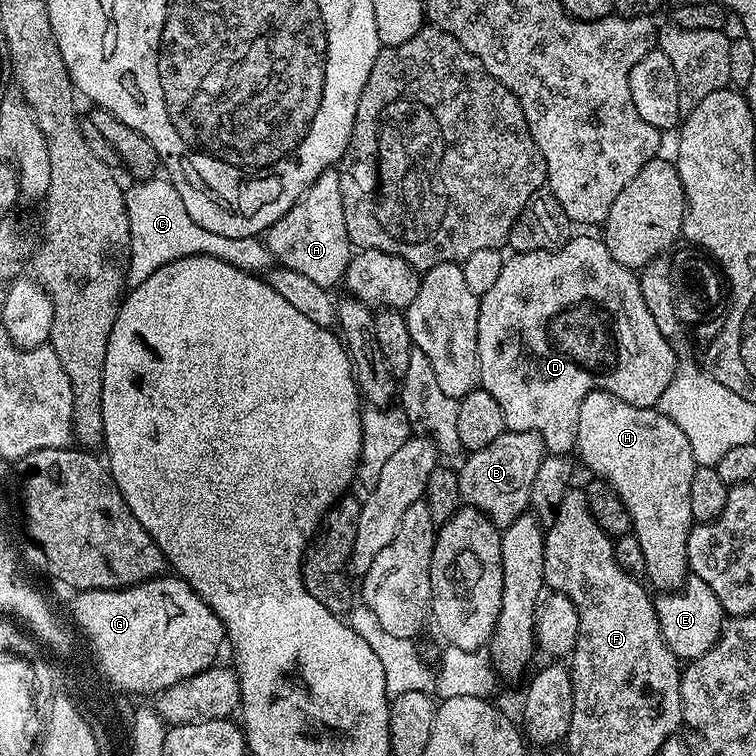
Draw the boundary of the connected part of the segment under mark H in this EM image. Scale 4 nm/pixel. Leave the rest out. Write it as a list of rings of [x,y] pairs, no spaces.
[[[591,392],[578,410],[575,451],[580,452],[580,460],[592,471],[591,475],[608,481],[618,498],[622,498],[632,519],[632,532],[646,557],[644,576],[647,583],[656,590],[679,588],[689,575],[686,542],[694,523],[690,510],[690,478],[694,478],[694,470],[698,467],[697,453],[694,445],[686,442],[686,434],[656,408],[630,406],[630,402],[622,402],[622,398],[614,398],[609,392]]]

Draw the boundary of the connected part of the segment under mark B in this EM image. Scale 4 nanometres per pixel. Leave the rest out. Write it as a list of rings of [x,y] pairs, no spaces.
[[[504,431],[490,446],[471,453],[464,465],[459,465],[460,499],[476,508],[499,529],[504,529],[514,518],[529,511],[534,476],[546,455],[544,443],[535,432]]]

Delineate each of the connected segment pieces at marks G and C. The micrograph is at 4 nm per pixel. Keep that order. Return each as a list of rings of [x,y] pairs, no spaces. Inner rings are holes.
[[[161,574],[151,580],[143,580],[128,592],[89,593],[77,600],[76,613],[89,636],[97,639],[104,668],[116,679],[122,694],[159,694],[186,678],[194,678],[194,674],[202,674],[217,663],[216,655],[226,644],[224,623],[218,614],[214,614],[214,610],[202,602],[200,595],[175,574]]]
[[[153,178],[129,183],[124,188],[126,218],[130,222],[130,254],[128,273],[124,275],[129,289],[137,288],[154,270],[174,262],[178,258],[209,256],[222,262],[230,262],[238,270],[253,274],[264,274],[273,267],[274,261],[267,243],[255,236],[226,238],[226,234],[213,234],[202,230],[186,210],[182,194],[167,178]],[[161,179],[161,180],[160,180]],[[130,185],[130,186],[129,186]]]

